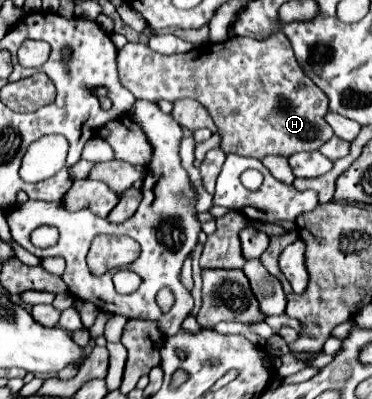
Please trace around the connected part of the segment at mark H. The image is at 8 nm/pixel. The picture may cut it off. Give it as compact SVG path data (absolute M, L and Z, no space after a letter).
M280 31L261 41L251 37L229 37L223 43L209 43L181 55L161 55L143 43L127 43L117 53L117 63L119 81L135 95L135 99L147 99L151 103L159 103L161 99L171 103L185 97L197 99L211 113L219 135L223 137L221 149L225 153L239 153L255 159L263 159L265 155L273 153L291 157L299 151L315 151L323 143L325 145L319 151L331 161L337 161L349 153L351 143L339 139L325 121L329 111L327 97L323 91L319 91L319 87L315 87L315 83L311 83L311 79L307 79L307 75L303 75L303 69L295 61L289 39Z

